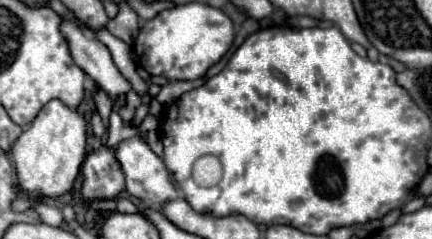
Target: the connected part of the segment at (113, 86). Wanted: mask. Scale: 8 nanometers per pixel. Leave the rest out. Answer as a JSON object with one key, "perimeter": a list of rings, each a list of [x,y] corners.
{"perimeter":[[[63,21],[61,31],[71,47],[75,63],[99,85],[99,89],[107,93],[113,105],[121,107],[117,99],[131,89],[131,83],[115,67],[109,49],[95,39],[91,29],[79,29],[71,21]]]}

